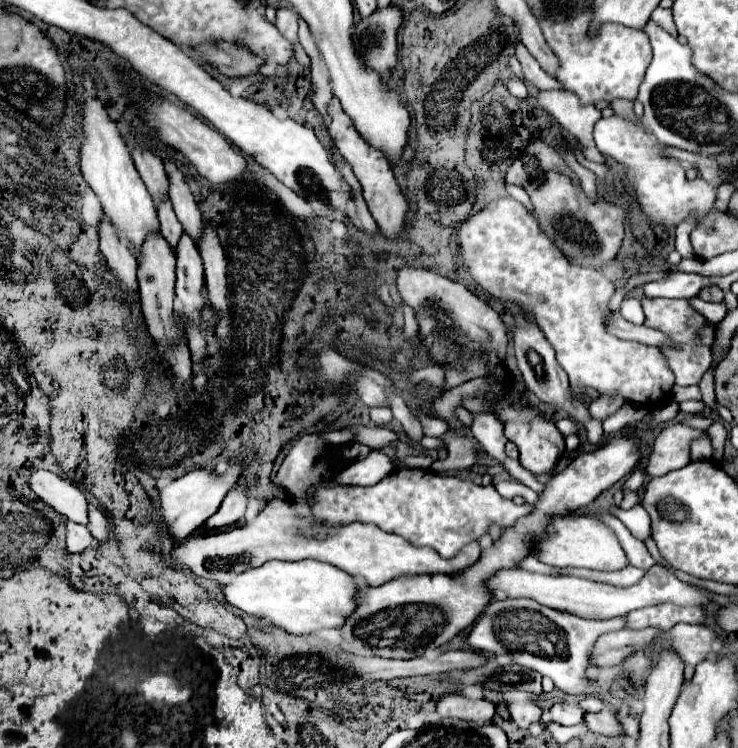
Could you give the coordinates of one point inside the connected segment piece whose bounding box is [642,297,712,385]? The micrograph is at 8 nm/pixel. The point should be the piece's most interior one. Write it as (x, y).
(689, 360)

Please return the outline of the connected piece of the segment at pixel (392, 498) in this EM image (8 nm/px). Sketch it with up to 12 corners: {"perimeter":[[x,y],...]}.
{"perimeter":[[430,469],[322,485],[312,513],[454,557],[532,511]]}

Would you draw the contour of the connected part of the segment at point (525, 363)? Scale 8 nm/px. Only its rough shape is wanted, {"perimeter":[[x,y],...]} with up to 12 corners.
{"perimeter":[[518,323],[514,351],[526,387],[604,441],[602,421],[570,391],[552,345],[536,325]]}

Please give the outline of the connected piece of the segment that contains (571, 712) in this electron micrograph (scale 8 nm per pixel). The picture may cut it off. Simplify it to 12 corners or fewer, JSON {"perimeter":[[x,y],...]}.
{"perimeter":[[572,703],[550,707],[552,721],[578,725],[584,711]]}

